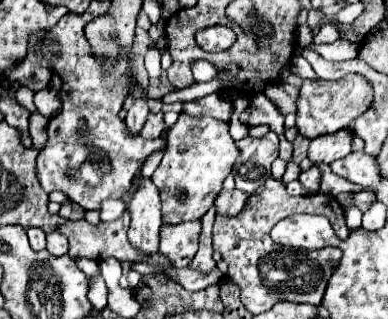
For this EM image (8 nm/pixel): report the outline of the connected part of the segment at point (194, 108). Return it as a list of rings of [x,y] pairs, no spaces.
[[[209,94],[201,100],[185,102],[183,112],[187,112],[189,116],[213,116],[227,122],[233,114],[233,106],[225,94]]]

